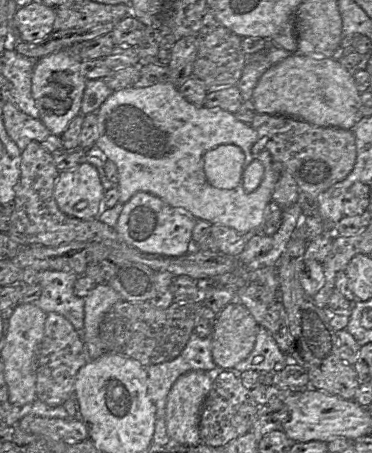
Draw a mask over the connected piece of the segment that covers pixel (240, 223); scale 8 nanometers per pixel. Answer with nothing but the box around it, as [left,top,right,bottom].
[96,81,275,232]

